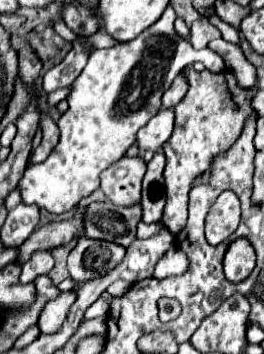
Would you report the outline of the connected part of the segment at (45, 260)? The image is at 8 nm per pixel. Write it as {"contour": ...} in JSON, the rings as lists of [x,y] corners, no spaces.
{"contour":[[[38,250],[32,254],[32,258],[28,262],[22,264],[22,274],[20,274],[20,282],[22,284],[28,284],[32,282],[36,276],[40,274],[48,274],[54,266],[54,258],[50,252],[46,250]]]}

